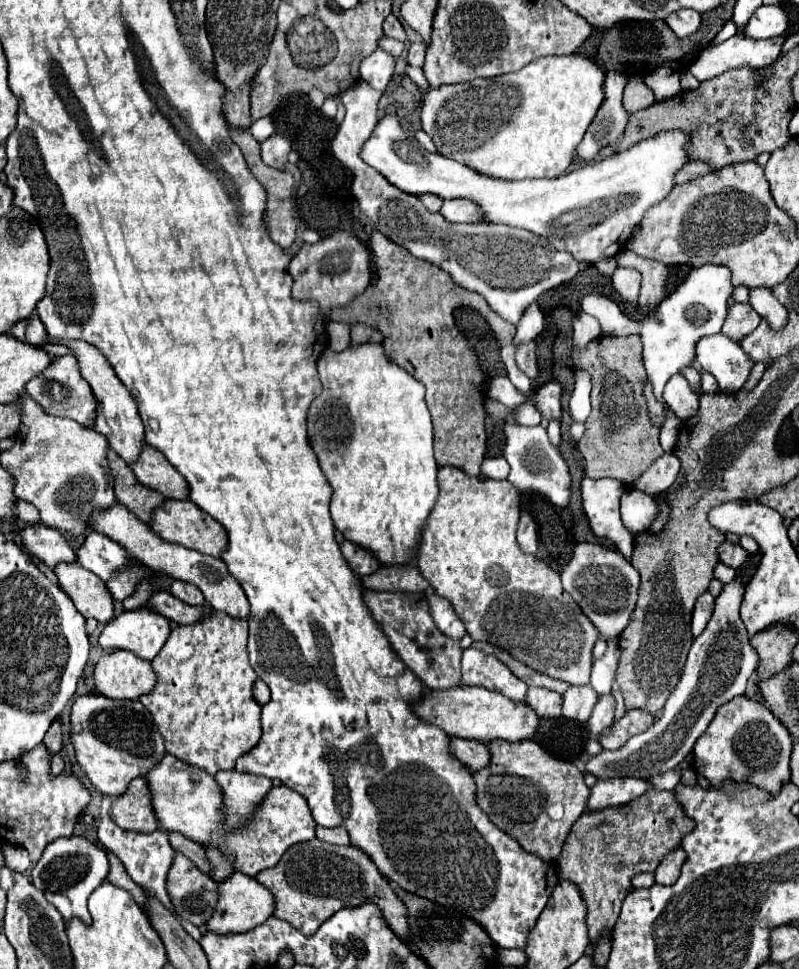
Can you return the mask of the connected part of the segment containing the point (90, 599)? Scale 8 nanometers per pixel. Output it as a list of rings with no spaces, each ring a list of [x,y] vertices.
[[[64,563],[54,569],[62,589],[74,601],[76,609],[88,619],[96,619],[98,623],[110,623],[114,617],[114,599],[112,593],[106,591],[106,583],[98,579],[92,571],[86,571],[80,563]]]

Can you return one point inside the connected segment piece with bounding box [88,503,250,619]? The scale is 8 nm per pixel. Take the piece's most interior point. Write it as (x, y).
(223, 593)

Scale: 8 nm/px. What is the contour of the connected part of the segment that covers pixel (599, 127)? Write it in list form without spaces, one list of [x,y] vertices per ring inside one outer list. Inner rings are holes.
[[[606,71],[604,79],[604,103],[600,105],[594,121],[590,123],[582,143],[578,145],[578,157],[592,161],[598,151],[622,137],[628,125],[628,113],[622,105],[622,89],[624,89],[624,75],[618,71]]]

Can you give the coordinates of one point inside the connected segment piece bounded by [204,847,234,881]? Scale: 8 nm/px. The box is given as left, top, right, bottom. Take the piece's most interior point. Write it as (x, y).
(222, 867)

